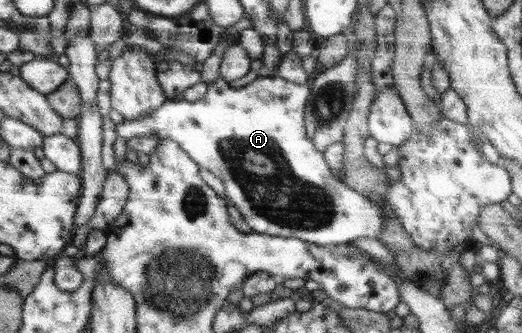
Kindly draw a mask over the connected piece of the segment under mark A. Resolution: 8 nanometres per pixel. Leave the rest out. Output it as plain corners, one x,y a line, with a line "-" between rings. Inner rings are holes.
267,74
260,76
254,82
242,86
242,88
231,88
228,82
224,81
221,77
216,78
213,82
207,84
207,91
204,97
200,100
190,102
182,98
166,101
160,107
154,110
153,114
146,113
138,119
124,119
123,122
116,126
116,136
122,139
130,139
134,136
148,137
154,135
155,138
159,137
161,140
168,139
176,142
188,157
192,158
199,167
206,168
212,172
224,183
226,189
226,198
228,202
232,202
238,209
238,212
243,216
244,220
250,226
254,233
264,233
268,235
276,235
282,237
299,238
306,242
313,242
315,245
341,245
342,243
352,243
360,237
378,238
378,233
382,233
384,229
384,216
382,209
378,206
378,202
358,194
356,190
352,190
350,186
340,179
336,179
332,174
328,164
326,164
323,154
314,149
312,142
307,138
306,128
304,128
304,107
310,98
309,84
295,84
278,77
276,74

